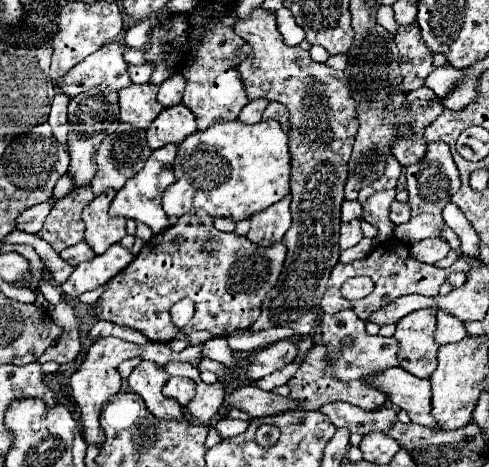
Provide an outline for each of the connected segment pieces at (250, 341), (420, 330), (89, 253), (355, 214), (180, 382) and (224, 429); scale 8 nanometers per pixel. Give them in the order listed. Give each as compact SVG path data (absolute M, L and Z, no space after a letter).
M271 328L271 330L263 330L263 332L253 332L253 330L239 330L231 336L227 336L229 348L233 352L251 352L251 350L261 350L265 346L269 346L271 342L283 340L283 338L291 338L295 332L291 328Z
M425 308L403 316L397 322L395 338L399 340L399 366L417 378L429 378L437 366L435 352L439 346L431 340L435 330L437 308Z
M79 242L79 244L75 244L75 246L69 246L69 248L65 248L59 256L61 256L65 262L73 264L73 266L95 258L95 254L93 254L93 250L91 250L91 246L89 246L87 242Z
M345 200L343 206L341 206L341 220L349 222L349 220L355 220L355 218L361 218L361 212L363 212L363 208L361 208L359 202Z
M169 378L169 382L163 386L163 394L177 400L181 406L187 406L195 396L195 382L189 378Z
M223 418L221 422L217 422L217 430L223 438L231 438L231 436L237 436L241 432L245 432L249 426L249 422L243 422L243 420L235 420L235 418Z

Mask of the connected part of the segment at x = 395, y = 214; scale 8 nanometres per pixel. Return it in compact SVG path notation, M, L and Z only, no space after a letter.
M397 200L391 204L389 218L391 218L393 224L403 224L403 222L409 220L409 216L411 216L411 212L409 212L409 206L407 206L407 204L401 204L401 202L397 202Z

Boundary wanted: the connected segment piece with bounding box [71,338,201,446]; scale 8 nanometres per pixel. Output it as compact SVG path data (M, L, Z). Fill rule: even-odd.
M99 338L87 352L81 368L71 376L71 390L73 390L73 398L81 410L81 422L83 422L83 440L87 444L97 444L101 446L105 436L103 436L103 430L99 426L99 414L101 414L101 406L103 402L117 394L121 390L121 376L117 372L117 366L123 362L123 360L129 360L129 358L135 358L135 356L141 356L143 360L151 360L159 366L165 366L169 360L179 360L179 362L191 362L195 358L195 362L199 360L201 356L201 348L199 346L189 346L185 348L183 352L173 352L167 344L155 344L155 348L151 346L151 342L147 346L137 346L137 344L131 344L131 342L125 342L121 338Z

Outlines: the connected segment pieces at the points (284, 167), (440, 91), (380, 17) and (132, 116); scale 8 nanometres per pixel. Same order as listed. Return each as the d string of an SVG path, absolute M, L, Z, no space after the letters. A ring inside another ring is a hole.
M261 120L253 126L235 122L217 122L205 132L195 132L179 144L175 158L177 182L163 194L167 216L183 216L191 208L203 208L215 218L233 218L235 222L251 218L291 192L289 140L281 124Z
M443 66L443 68L435 68L431 72L431 76L427 76L425 86L429 90L433 90L439 98L447 96L447 92L451 92L451 88L461 80L461 70L453 68L453 66Z
M381 6L381 8L377 10L377 22L379 22L385 30L389 30L391 34L397 30L397 22L395 22L395 18L393 18L393 8L391 8L391 6Z
M149 82L139 86L131 84L129 88L119 90L119 122L127 122L139 130L147 130L163 110L163 106L157 102L157 90L159 86Z

